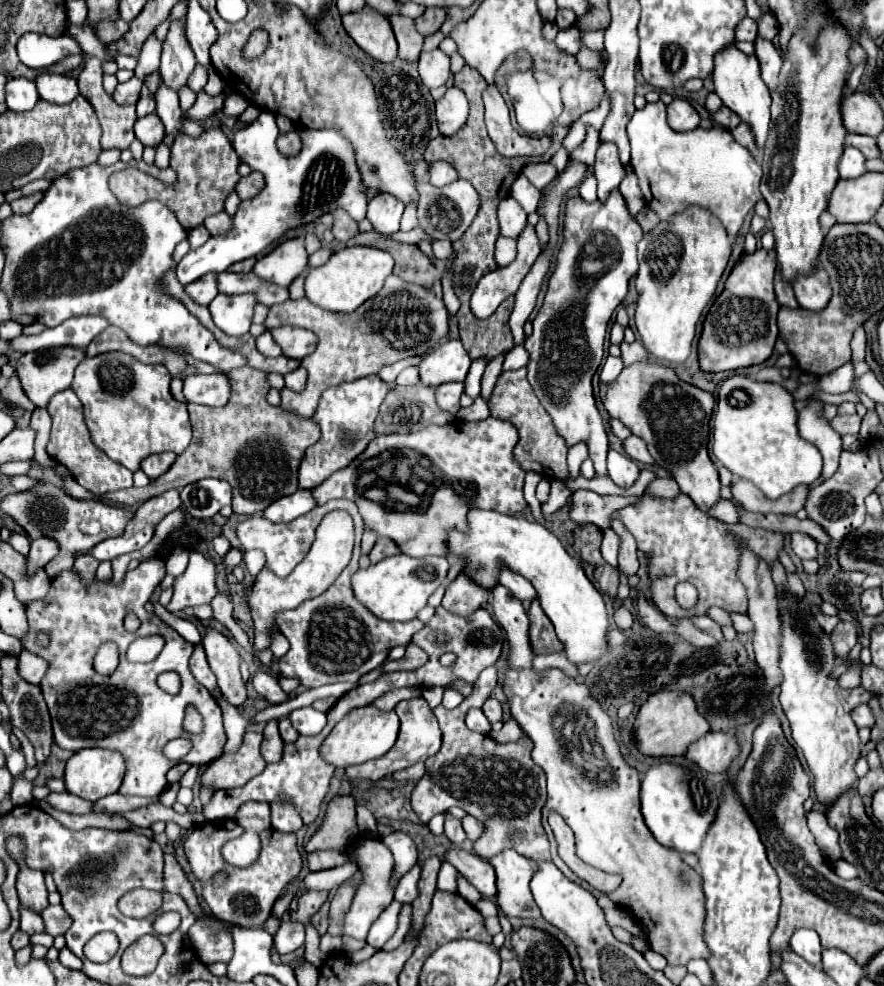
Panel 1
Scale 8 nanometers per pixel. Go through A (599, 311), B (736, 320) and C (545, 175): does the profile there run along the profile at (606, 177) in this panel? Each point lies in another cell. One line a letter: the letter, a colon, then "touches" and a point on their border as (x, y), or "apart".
A: touches (608, 197)
B: apart
C: apart

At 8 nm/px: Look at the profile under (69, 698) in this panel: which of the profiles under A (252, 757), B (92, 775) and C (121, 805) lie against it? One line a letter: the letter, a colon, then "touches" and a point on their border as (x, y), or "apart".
A: touches (214, 759)
B: touches (111, 749)
C: touches (137, 795)

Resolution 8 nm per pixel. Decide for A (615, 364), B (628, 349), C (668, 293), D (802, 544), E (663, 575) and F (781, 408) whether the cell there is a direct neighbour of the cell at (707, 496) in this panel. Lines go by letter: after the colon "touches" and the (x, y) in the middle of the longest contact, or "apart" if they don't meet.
A: touches (615, 378)
B: touches (635, 362)
C: touches (654, 362)
D: apart
E: touches (694, 503)
F: touches (710, 432)

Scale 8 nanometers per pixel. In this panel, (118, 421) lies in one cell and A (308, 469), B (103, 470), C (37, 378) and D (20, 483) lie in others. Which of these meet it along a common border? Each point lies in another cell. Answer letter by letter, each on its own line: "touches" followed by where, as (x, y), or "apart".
A: apart
B: touches (90, 434)
C: touches (75, 370)
D: apart

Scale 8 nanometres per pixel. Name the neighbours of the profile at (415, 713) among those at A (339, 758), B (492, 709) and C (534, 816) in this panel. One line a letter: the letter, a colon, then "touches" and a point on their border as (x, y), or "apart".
A: touches (397, 733)
B: apart
C: touches (439, 729)

